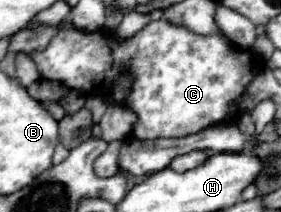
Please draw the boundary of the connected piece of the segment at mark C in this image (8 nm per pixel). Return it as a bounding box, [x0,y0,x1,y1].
[32,20,260,138]

